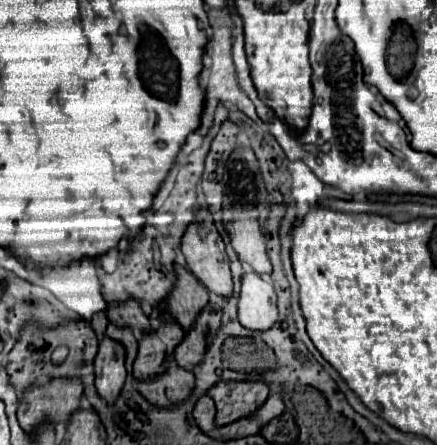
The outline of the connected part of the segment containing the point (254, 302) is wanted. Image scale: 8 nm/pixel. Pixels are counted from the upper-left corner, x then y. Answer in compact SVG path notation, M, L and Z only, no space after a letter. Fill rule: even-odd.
M254 271L240 277L238 319L248 329L270 329L278 319L274 287Z

